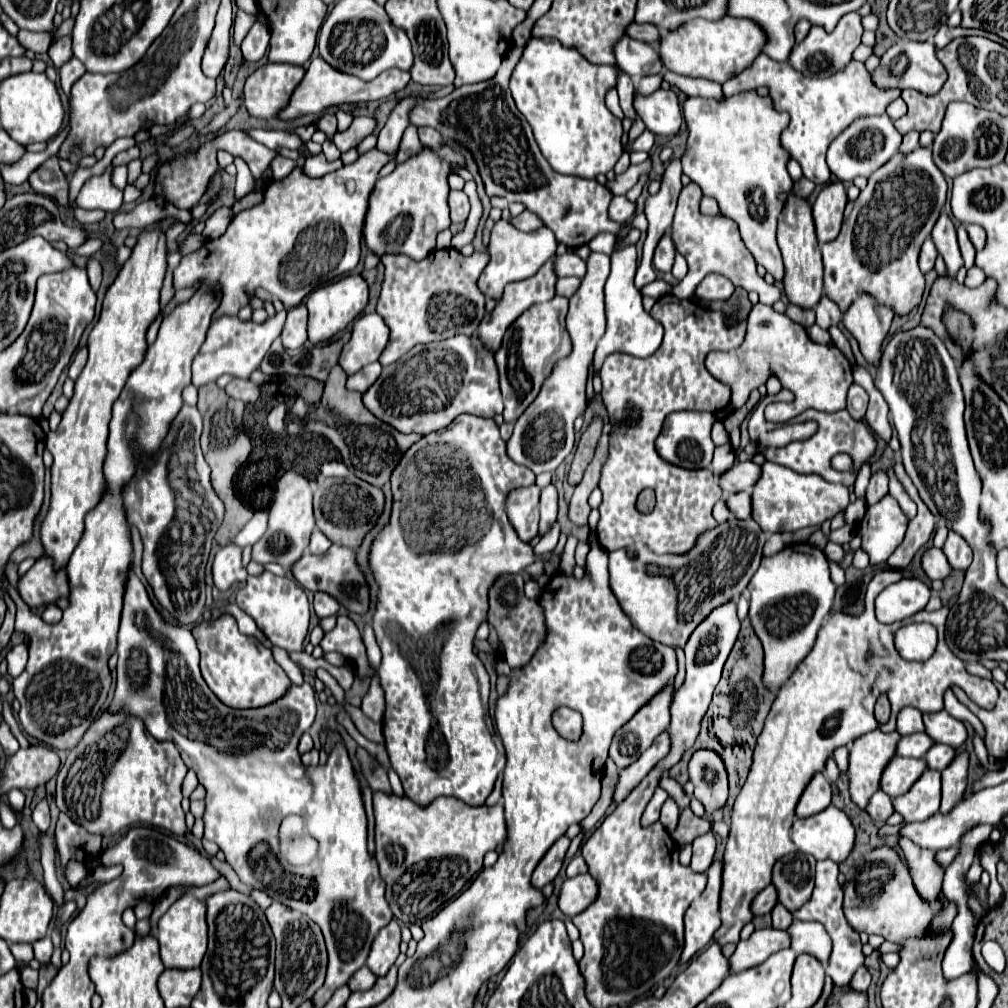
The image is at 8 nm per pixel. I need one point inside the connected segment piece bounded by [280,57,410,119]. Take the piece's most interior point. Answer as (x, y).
(323, 86)

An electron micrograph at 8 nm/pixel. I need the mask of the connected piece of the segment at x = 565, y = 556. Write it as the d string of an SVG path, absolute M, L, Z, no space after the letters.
M568 536L561 558L560 572L569 576L573 575L573 569L576 565L574 554L577 543L578 540L576 538Z

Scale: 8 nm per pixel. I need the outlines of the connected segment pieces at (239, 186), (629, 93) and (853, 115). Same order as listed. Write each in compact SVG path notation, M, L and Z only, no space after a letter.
M236 157L234 165L238 169L238 175L236 175L236 201L238 201L246 193L258 189L258 183L252 179L252 173L250 173L250 169L248 169L248 165L246 165L246 161L242 157Z
M624 71L618 73L616 89L618 89L618 95L620 95L620 107L622 107L624 115L634 121L634 115L636 115L634 107L632 107L632 101L634 101L634 83L632 83L632 79Z
M760 55L752 69L742 71L740 75L728 79L722 89L726 97L732 97L742 91L752 91L758 87L768 87L768 95L774 103L776 111L784 111L790 115L790 123L780 135L782 147L800 163L804 177L816 185L824 185L830 181L830 167L826 163L826 151L830 143L850 127L860 117L874 117L886 113L886 107L892 99L900 97L900 89L880 89L872 81L870 71L860 61L852 61L852 67L834 73L826 79L808 79L802 77L792 65L776 63L768 59L768 55Z

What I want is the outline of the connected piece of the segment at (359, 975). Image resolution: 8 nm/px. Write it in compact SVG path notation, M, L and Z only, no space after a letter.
M368 967L358 969L350 979L348 979L348 987L350 991L366 991L376 983L376 975L372 975L372 971L368 971Z

